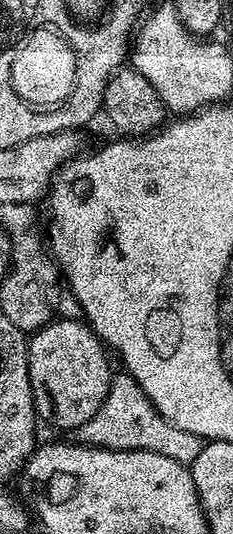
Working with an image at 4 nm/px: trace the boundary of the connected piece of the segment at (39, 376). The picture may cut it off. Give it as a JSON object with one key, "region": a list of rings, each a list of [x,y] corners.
{"region":[[[53,319],[31,334],[28,337],[28,370],[37,418],[60,429],[80,429],[82,423],[102,407],[102,399],[106,399],[106,391],[110,391],[114,369],[108,366],[107,356],[104,342],[80,319]]]}

